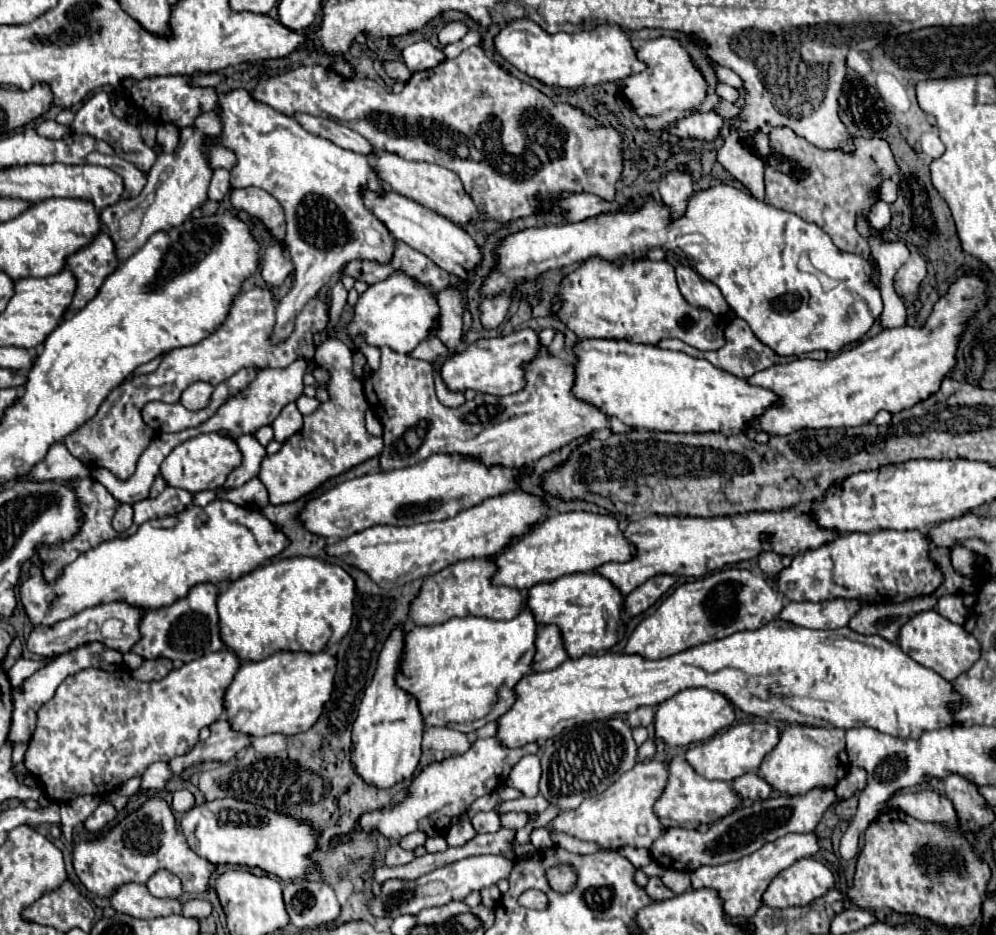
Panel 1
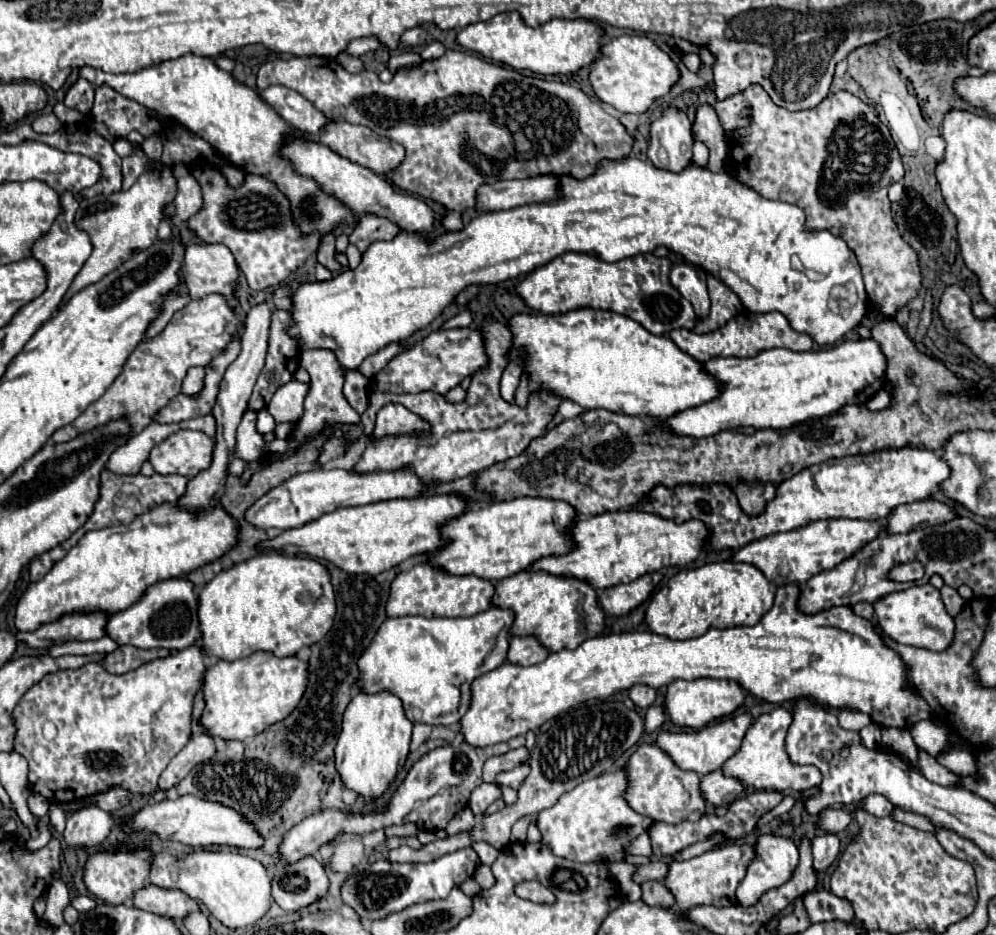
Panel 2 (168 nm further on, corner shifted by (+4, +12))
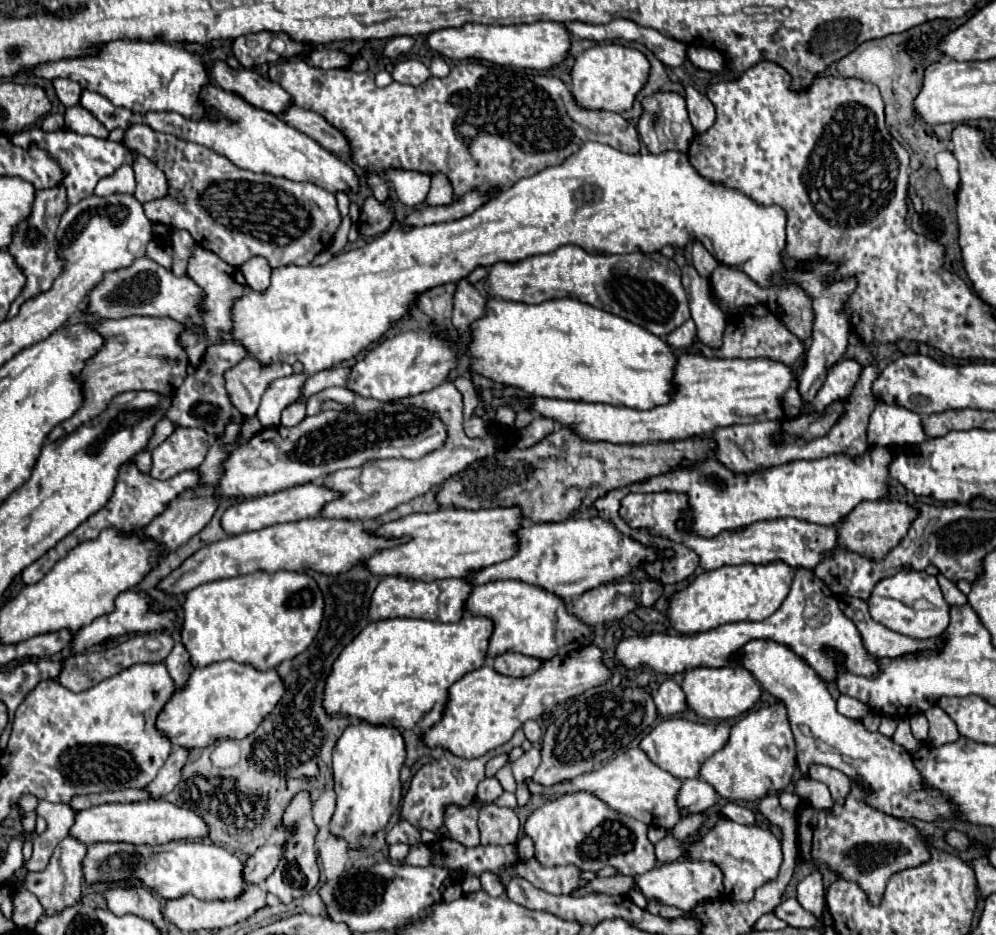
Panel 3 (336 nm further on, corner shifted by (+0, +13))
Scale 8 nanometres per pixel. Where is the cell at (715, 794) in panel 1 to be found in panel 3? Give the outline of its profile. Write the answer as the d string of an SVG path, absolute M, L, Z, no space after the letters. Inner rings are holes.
M631 748L623 754L619 754L617 758L605 762L601 768L581 774L577 778L571 780L563 780L557 782L553 786L541 786L537 782L533 782L531 778L527 778L527 788L531 794L539 794L545 800L553 800L561 794L573 794L573 792L591 792L593 796L597 796L599 800L603 800L611 810L621 812L625 816L631 816L635 820L645 822L647 826L655 826L655 828L673 828L679 820L681 820L681 812L679 806L675 804L675 796L679 792L679 784L681 780L671 776L669 772L663 772L659 766L651 764L651 760L647 760L645 752L639 748Z

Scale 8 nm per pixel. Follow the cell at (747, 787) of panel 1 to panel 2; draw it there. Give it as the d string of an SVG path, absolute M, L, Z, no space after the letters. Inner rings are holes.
M713 771L713 773L703 775L701 789L703 789L703 797L707 803L713 803L715 807L717 805L727 807L731 801L743 795L743 791L747 791L747 785L739 781L737 777L725 775L723 771Z

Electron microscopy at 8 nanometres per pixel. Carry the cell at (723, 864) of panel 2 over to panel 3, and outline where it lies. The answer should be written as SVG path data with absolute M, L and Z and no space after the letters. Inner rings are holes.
M681 858L681 860L675 860L675 862L661 864L659 868L653 868L651 872L635 876L633 886L637 890L641 890L641 894L647 900L655 900L655 902L661 902L661 904L677 906L677 908L683 908L687 912L699 900L723 896L723 874L719 872L719 868L715 868L715 864L691 862L691 860Z

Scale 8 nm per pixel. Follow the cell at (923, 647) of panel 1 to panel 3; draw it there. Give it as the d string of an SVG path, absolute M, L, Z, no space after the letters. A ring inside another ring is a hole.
M901 568L897 574L883 578L875 584L869 600L869 614L875 622L883 624L885 628L905 634L909 638L935 638L943 628L947 628L947 608L949 604L943 600L943 594L939 592L939 584L935 576L929 576L927 572L919 572L913 568Z

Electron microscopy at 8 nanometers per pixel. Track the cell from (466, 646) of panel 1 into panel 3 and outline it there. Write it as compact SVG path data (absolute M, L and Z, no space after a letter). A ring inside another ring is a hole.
M463 614L459 622L443 624L429 620L413 618L393 618L367 624L335 658L329 676L325 678L323 688L323 710L333 718L357 718L375 726L393 726L393 728L421 728L427 730L443 714L447 702L447 688L459 680L459 676L481 668L485 664L487 642L493 632L493 624L487 618Z

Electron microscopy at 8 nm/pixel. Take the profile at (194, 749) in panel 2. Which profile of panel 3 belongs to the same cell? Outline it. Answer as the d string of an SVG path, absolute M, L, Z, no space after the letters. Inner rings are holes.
M171 748L167 762L159 768L157 776L145 786L145 790L151 794L151 798L161 798L175 788L175 784L179 782L179 772L185 766L187 754L189 752L185 748Z

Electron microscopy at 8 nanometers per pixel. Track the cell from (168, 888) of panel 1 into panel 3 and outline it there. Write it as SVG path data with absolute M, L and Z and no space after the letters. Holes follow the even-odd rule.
M173 840L163 846L135 846L127 842L97 842L87 846L87 854L81 862L83 878L87 884L107 882L129 882L129 878L139 880L143 886L153 890L163 900L175 900L191 894L199 900L233 900L243 894L247 884L243 884L243 862L221 846L193 842L193 840Z

